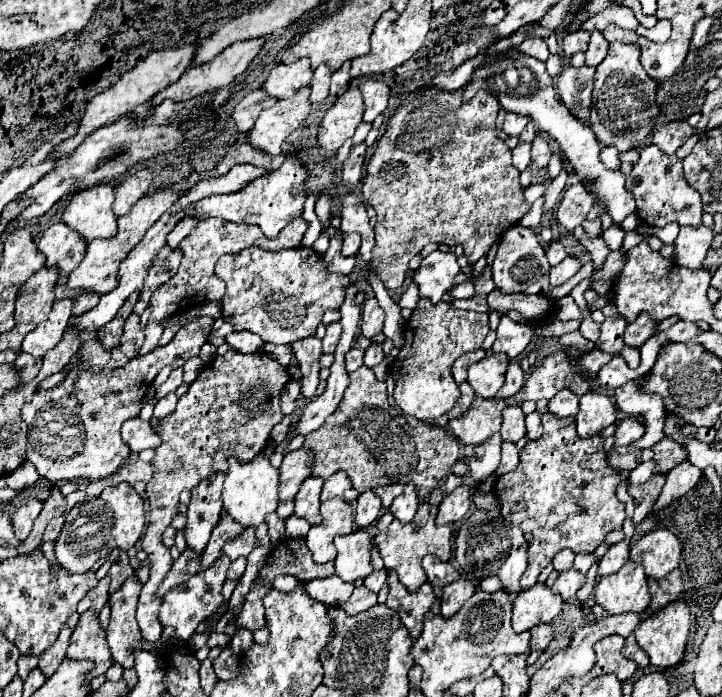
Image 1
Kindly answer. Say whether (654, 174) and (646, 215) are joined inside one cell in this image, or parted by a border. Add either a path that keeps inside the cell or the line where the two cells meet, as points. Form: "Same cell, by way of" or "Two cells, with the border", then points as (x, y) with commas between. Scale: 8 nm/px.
Same cell, by way of (651, 188)

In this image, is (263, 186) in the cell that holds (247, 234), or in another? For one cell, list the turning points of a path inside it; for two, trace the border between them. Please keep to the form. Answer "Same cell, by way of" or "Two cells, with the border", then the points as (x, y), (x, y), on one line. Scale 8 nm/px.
Two cells, with the border (223, 220), (237, 224), (244, 222), (257, 225), (266, 237), (270, 239), (275, 238)

